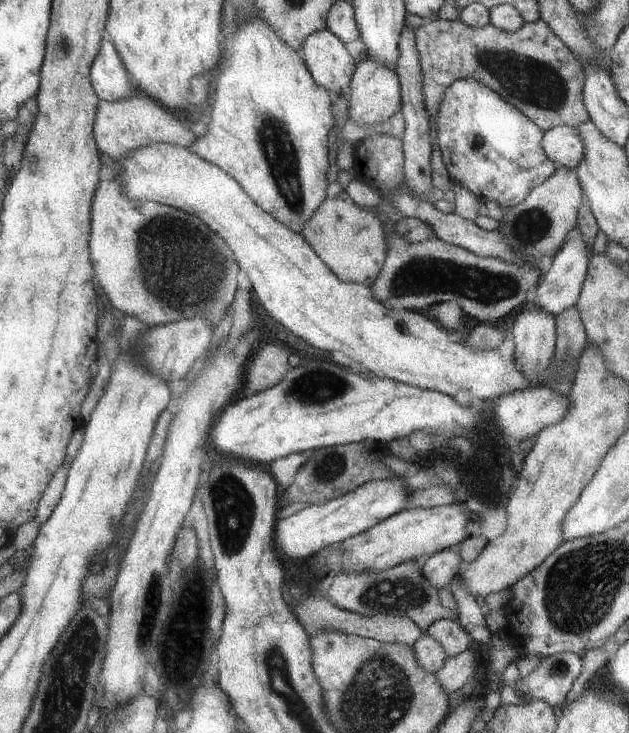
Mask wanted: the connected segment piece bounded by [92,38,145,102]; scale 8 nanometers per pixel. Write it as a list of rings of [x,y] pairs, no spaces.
[[[108,38],[101,44],[101,50],[92,66],[92,83],[100,98],[109,102],[145,94],[132,81],[128,68],[125,68],[119,52]]]

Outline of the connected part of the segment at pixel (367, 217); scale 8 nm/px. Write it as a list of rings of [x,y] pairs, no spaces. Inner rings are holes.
[[[345,190],[336,197],[325,200],[315,216],[305,224],[301,234],[342,281],[367,284],[369,287],[380,275],[390,248],[383,235],[385,228],[378,211],[355,205]]]

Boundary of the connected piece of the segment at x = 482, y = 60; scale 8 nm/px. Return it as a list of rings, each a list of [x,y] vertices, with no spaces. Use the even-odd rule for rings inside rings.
[[[433,19],[421,25],[417,30],[417,50],[421,59],[424,76],[426,110],[428,114],[437,117],[445,92],[455,80],[473,78],[481,84],[499,92],[505,100],[516,105],[535,124],[540,125],[545,132],[553,127],[575,127],[577,124],[589,120],[588,111],[583,103],[584,69],[580,67],[577,56],[556,36],[556,33],[539,19],[537,22],[526,22],[519,30],[507,32],[489,23],[483,28],[473,28],[460,19],[440,20]]]

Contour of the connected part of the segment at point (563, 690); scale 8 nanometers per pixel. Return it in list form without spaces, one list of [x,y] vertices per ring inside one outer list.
[[[556,653],[540,660],[540,664],[533,672],[519,678],[512,687],[515,692],[523,697],[529,695],[532,700],[541,700],[545,702],[551,710],[558,711],[564,704],[565,696],[569,692],[573,682],[581,672],[581,658],[571,653]]]

